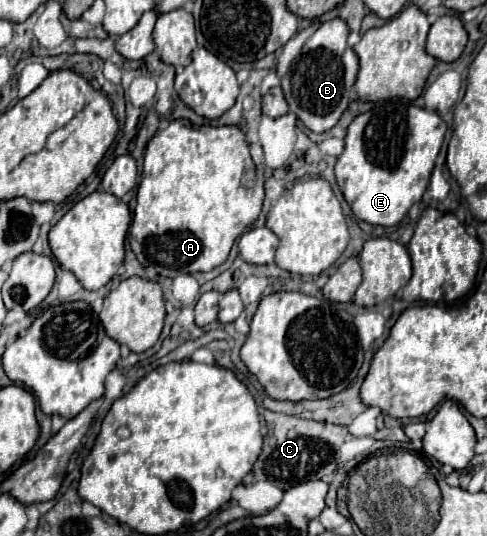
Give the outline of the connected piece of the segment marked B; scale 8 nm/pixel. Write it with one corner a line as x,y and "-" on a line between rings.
338,17
318,25
318,29
316,23
312,23
282,47
282,55
278,59
276,71
282,79
282,91
290,111
294,111
298,119
314,133
332,129
348,107
348,97
358,75
358,57
348,47
346,37
348,25

